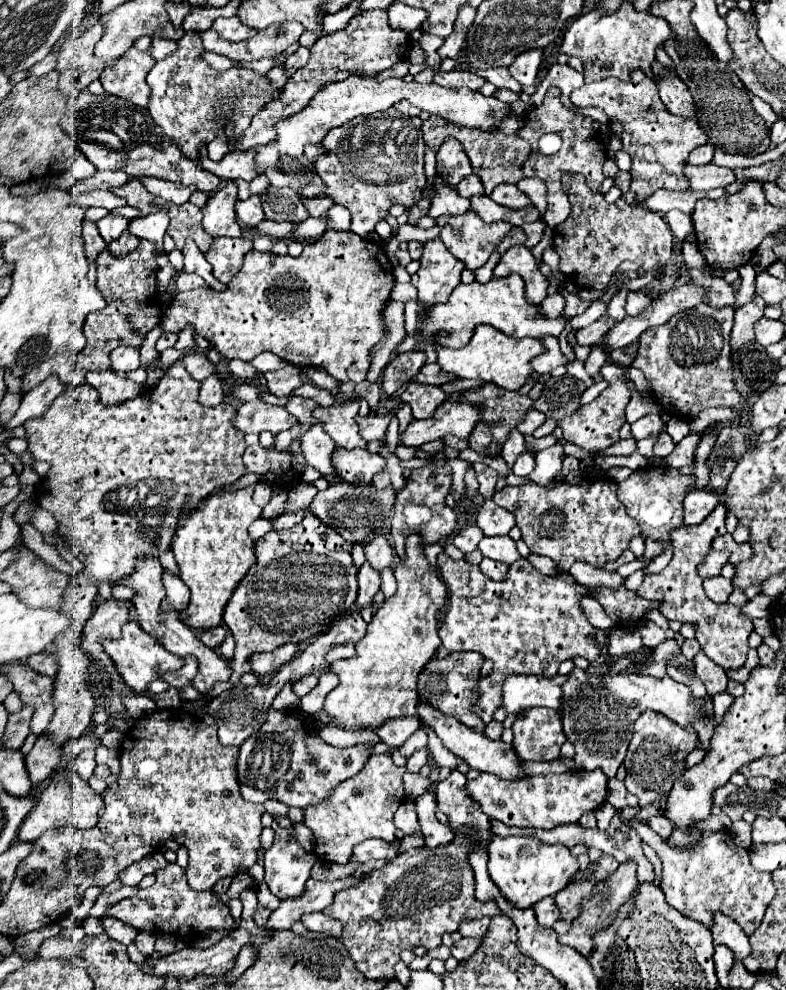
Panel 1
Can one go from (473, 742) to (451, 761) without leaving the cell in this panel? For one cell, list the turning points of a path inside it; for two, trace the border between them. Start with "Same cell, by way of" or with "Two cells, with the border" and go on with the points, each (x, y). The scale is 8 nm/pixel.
Two cells, with the border (422, 726), (430, 727), (440, 738), (442, 745), (463, 760)

